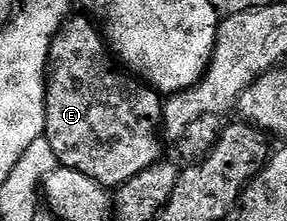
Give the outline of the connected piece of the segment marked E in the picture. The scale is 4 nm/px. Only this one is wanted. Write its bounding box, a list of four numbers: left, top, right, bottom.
[43,17,167,188]

